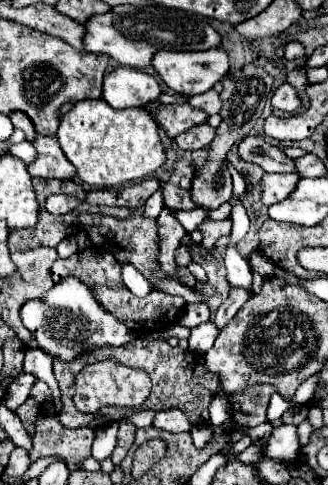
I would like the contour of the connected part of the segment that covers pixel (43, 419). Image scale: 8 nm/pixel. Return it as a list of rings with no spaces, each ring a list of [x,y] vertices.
[[[40,413],[36,421],[36,433],[32,437],[32,453],[30,461],[48,455],[60,455],[66,459],[70,467],[80,463],[82,459],[90,457],[90,447],[94,441],[92,429],[64,429],[58,417],[48,413]]]

